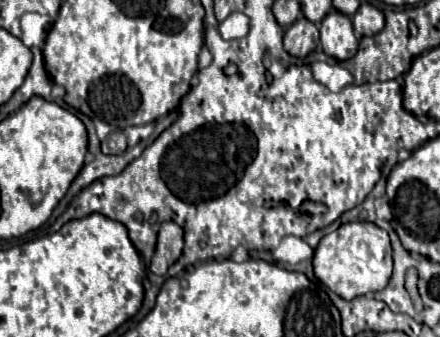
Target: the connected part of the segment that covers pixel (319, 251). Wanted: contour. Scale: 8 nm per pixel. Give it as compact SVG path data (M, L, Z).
M347 222L341 224L335 232L321 238L313 256L315 276L335 294L345 300L363 296L367 292L383 290L391 278L393 258L391 242L387 230L379 228L373 222Z

